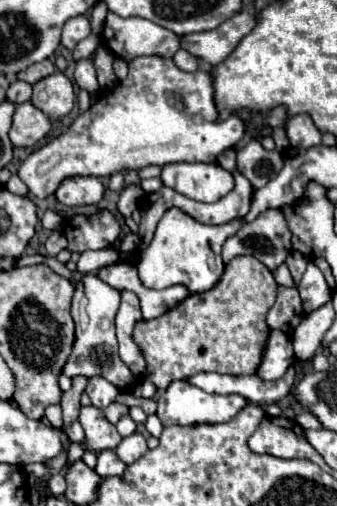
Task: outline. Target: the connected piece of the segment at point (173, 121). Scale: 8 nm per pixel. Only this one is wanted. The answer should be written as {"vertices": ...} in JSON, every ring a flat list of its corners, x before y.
{"vertices":[[140,56,130,62,128,78,122,80,116,90,100,94,104,98,80,114,66,132,62,132,52,142,44,144,32,152,20,166,18,176,28,186,28,192,36,198,46,198,56,192,58,184,70,176,110,176,122,170,140,170,150,164,166,166,172,162,216,162,218,154,238,144,248,124,232,112,228,118,218,118,218,108,214,100,214,76,212,72,182,72,170,58,162,56]]}

